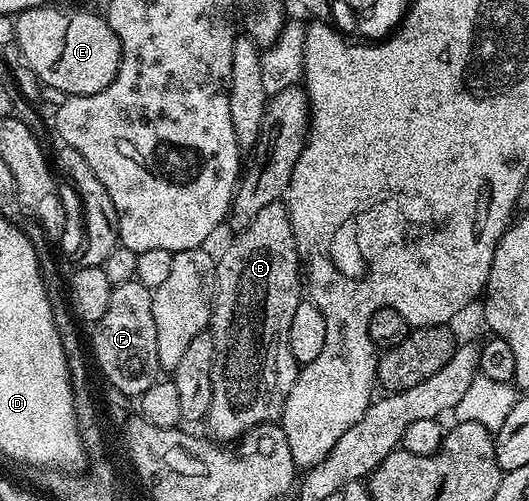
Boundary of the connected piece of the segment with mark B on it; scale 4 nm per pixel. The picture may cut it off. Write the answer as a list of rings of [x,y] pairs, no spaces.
[[[280,200],[267,204],[259,215],[255,216],[251,225],[245,230],[238,232],[233,238],[234,241],[222,251],[221,257],[216,258],[217,263],[217,290],[213,300],[213,319],[211,322],[211,332],[215,343],[215,359],[213,360],[213,374],[211,383],[213,384],[213,394],[211,395],[211,407],[207,411],[203,422],[204,428],[209,428],[208,436],[217,443],[233,443],[242,438],[246,432],[256,425],[264,425],[265,422],[276,422],[284,409],[284,401],[288,392],[297,379],[299,364],[292,357],[291,348],[288,347],[288,331],[291,326],[291,319],[294,318],[295,309],[303,300],[303,273],[299,268],[299,254],[295,235],[291,227],[288,208]]]

